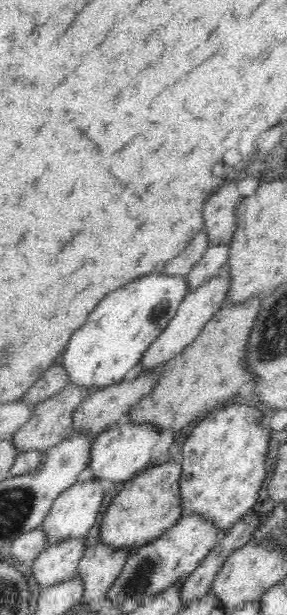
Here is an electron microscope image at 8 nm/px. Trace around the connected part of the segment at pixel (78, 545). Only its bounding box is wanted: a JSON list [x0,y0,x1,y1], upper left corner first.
[31,537,85,589]

